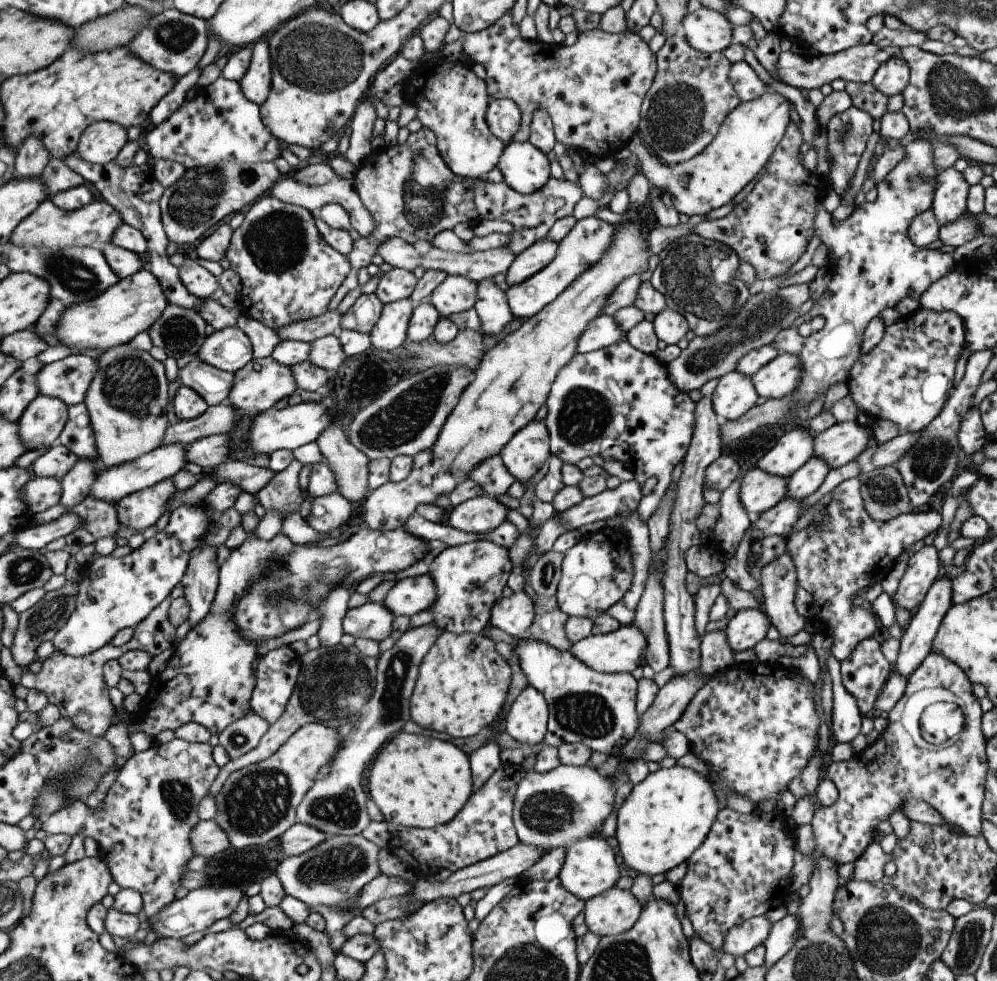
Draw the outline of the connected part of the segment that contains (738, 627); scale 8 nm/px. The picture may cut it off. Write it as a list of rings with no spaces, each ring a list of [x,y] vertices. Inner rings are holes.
[[[758,608],[741,609],[734,612],[723,630],[734,654],[753,648],[759,640],[765,638],[770,625],[768,616]]]

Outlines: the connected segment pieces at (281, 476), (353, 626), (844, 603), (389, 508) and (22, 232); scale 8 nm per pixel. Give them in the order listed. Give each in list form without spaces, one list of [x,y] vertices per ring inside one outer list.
[[[293,459],[281,472],[255,494],[257,502],[265,511],[275,511],[281,522],[290,514],[297,513],[299,504],[309,496],[301,490],[298,483],[298,472],[302,464]]]
[[[365,603],[347,609],[342,618],[342,632],[353,638],[369,638],[379,642],[392,631],[395,617],[383,603]]]
[[[854,477],[842,481],[830,491],[831,500],[824,506],[827,519],[820,529],[806,528],[786,536],[796,583],[812,596],[807,616],[813,622],[815,632],[831,628],[833,642],[830,651],[839,662],[848,657],[857,643],[871,638],[881,629],[871,612],[851,606],[857,590],[869,587],[882,573],[886,573],[899,554],[905,557],[911,544],[929,540],[941,522],[941,515],[928,507],[897,515],[888,521],[876,521],[864,509],[859,485],[860,480]]]
[[[432,446],[412,458],[411,470],[402,481],[398,483],[387,481],[369,492],[362,502],[362,521],[369,529],[381,532],[403,527],[406,519],[413,514],[415,506],[425,504],[429,492],[427,484],[431,482],[431,476],[433,476]]]
[[[49,198],[41,201],[20,223],[13,228],[8,238],[9,245],[18,247],[47,247],[61,249],[62,247],[85,247],[93,242],[110,242],[110,234],[122,222],[120,214],[105,201],[90,202],[76,211],[65,213],[57,208]]]

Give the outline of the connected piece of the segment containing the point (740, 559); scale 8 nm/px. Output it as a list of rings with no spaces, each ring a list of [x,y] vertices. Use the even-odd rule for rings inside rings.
[[[747,513],[749,519],[749,528],[745,530],[743,538],[739,540],[737,548],[732,557],[732,566],[729,570],[723,570],[723,574],[726,579],[736,584],[736,586],[743,591],[753,591],[759,587],[759,583],[746,571],[745,567],[747,564],[747,553],[751,540],[751,533],[753,527],[751,526],[754,521],[757,521],[759,514],[749,514]]]

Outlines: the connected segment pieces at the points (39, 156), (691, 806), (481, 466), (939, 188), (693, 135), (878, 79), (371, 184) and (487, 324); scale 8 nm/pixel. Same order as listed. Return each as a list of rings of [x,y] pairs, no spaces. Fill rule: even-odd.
[[[29,135],[17,146],[12,178],[34,177],[42,173],[51,158],[41,139]]]
[[[673,765],[650,772],[641,782],[633,785],[628,796],[617,808],[613,844],[619,863],[622,867],[635,870],[639,875],[651,877],[654,874],[665,874],[693,854],[707,836],[718,812],[716,796],[710,784],[694,770]]]
[[[493,455],[481,461],[470,471],[468,478],[476,482],[484,494],[494,497],[506,494],[507,488],[514,482],[514,478],[503,466],[503,461],[499,455]]]
[[[952,166],[937,172],[930,209],[940,226],[965,212],[968,188],[962,173]]]
[[[671,35],[668,36],[663,43],[663,46],[655,53],[656,55],[656,73],[653,77],[653,82],[651,86],[647,89],[645,96],[643,97],[642,103],[640,104],[640,119],[638,122],[637,135],[639,140],[643,140],[643,144],[649,146],[649,151],[661,160],[664,165],[671,166],[676,165],[686,160],[689,160],[691,157],[694,157],[696,154],[699,154],[715,136],[715,133],[718,131],[718,128],[721,126],[721,123],[724,121],[724,118],[733,110],[741,101],[737,98],[735,89],[730,85],[728,79],[728,72],[732,63],[730,63],[721,53],[702,53],[698,50],[695,50],[693,47],[688,45],[688,42],[684,39],[683,36]]]
[[[887,55],[880,65],[872,68],[870,83],[885,96],[899,94],[908,83],[908,64],[904,60]]]
[[[423,126],[416,132],[409,133],[402,143],[396,142],[393,146],[384,146],[380,150],[370,152],[355,170],[352,183],[361,204],[365,206],[369,214],[372,214],[374,229],[368,237],[360,236],[356,240],[352,240],[351,250],[346,256],[350,262],[351,270],[328,302],[329,308],[341,308],[340,302],[345,294],[358,286],[356,272],[361,267],[366,268],[370,263],[371,256],[376,253],[377,245],[380,245],[380,242],[387,240],[389,237],[399,237],[410,245],[416,240],[430,242],[438,232],[451,231],[457,223],[471,225],[476,223],[479,220],[479,213],[476,211],[472,188],[470,187],[470,185],[473,187],[475,182],[476,179],[463,178],[454,175],[449,170],[438,153],[435,135],[432,130]]]
[[[491,277],[477,281],[474,309],[480,318],[483,335],[496,335],[513,318],[504,292]]]

